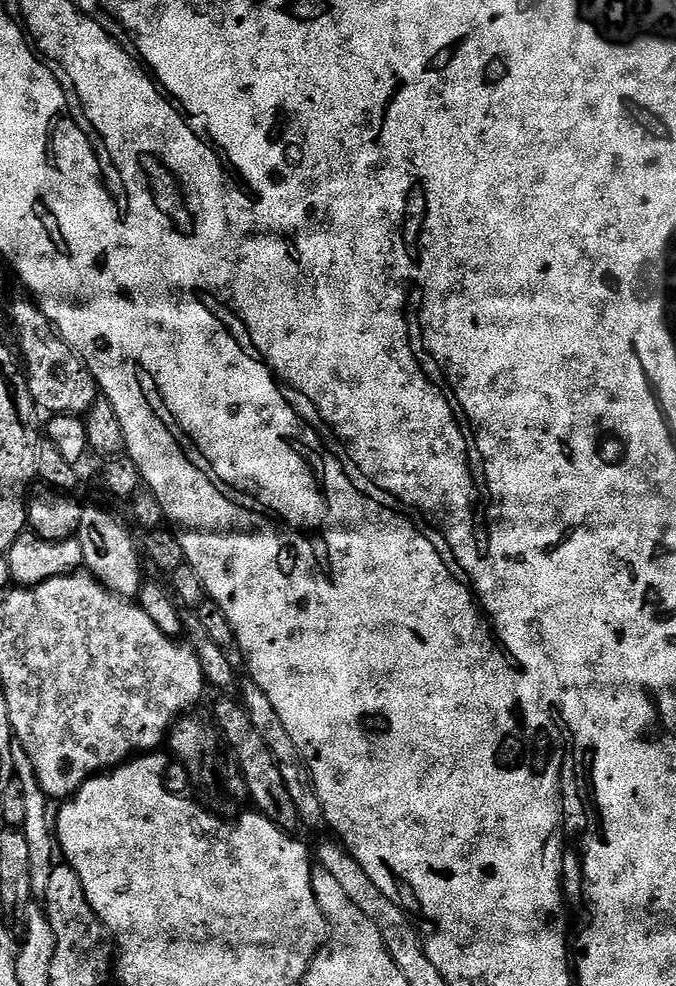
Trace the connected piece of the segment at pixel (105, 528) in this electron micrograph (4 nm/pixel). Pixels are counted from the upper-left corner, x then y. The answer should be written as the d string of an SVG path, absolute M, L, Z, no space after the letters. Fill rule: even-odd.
M89 503L82 510L82 526L78 539L84 555L84 568L98 583L110 589L115 596L139 597L142 583L140 577L142 552L138 547L138 540L132 537L131 530L114 513Z

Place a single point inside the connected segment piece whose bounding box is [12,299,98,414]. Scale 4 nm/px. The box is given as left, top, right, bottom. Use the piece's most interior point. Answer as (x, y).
(60, 383)

